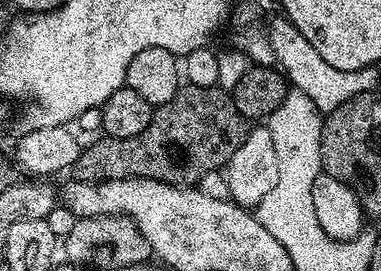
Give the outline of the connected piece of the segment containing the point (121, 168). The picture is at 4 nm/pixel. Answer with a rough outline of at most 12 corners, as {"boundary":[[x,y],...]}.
{"boundary":[[186,85],[130,138],[97,138],[78,182],[193,188],[246,123],[220,88]]}

